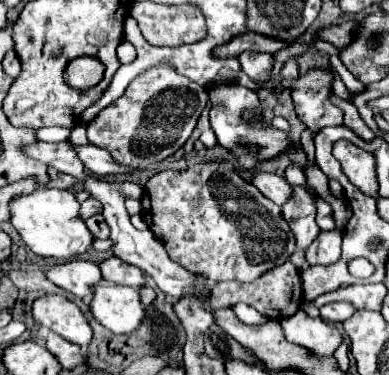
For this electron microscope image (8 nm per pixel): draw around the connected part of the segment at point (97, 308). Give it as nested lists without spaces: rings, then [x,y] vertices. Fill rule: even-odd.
[[[101,280],[95,286],[89,302],[91,314],[113,334],[131,334],[143,320],[145,312],[139,300],[139,292]]]

